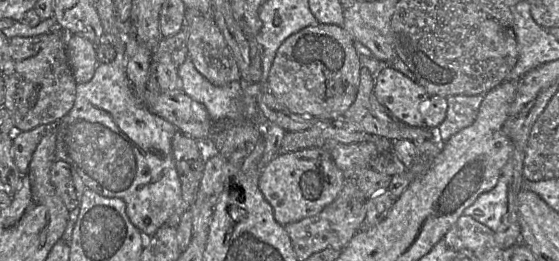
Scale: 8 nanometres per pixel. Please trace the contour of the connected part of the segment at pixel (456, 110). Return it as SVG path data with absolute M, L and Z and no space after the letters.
M482 94L480 95L451 95L451 96L446 97L447 98L447 110L446 110L445 119L438 125L437 128L430 129L430 130L435 130L438 141L440 141L441 143L444 143L455 133L459 132L461 129L471 125L477 116L483 97L484 95Z

